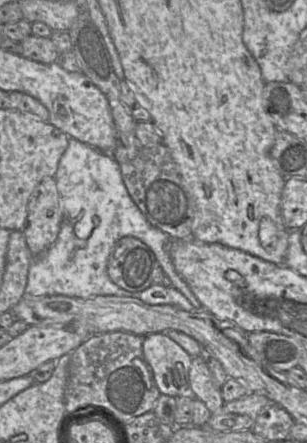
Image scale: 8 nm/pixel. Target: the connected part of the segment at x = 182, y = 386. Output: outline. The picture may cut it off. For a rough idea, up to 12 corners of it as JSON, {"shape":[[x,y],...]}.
{"shape":[[166,333],[149,334],[143,353],[161,394],[190,393],[193,357]]}

